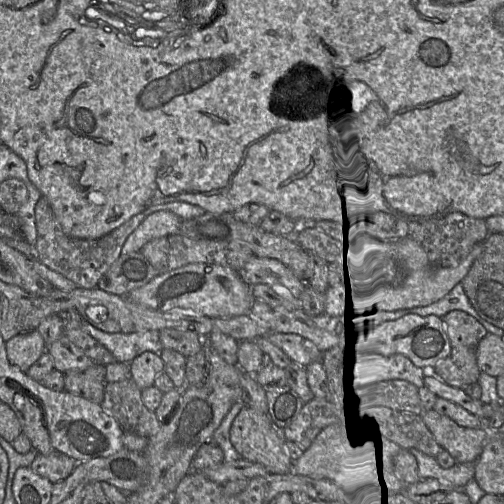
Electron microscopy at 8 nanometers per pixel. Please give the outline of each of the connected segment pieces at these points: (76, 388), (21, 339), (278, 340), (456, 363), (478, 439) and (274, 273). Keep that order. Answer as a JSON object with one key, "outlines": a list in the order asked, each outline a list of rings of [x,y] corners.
{"outlines":[[[[93,363],[84,371],[65,373],[65,390],[102,404],[105,388],[105,366]]],[[[37,329],[15,335],[5,342],[5,346],[9,362],[25,373],[47,351]]],[[[272,332],[266,337],[279,347],[292,362],[304,367],[317,360],[320,355],[320,350],[313,342],[297,334]]],[[[450,311],[442,319],[450,339],[451,352],[430,371],[448,385],[465,391],[479,379],[481,370],[476,350],[479,341],[488,332],[464,311]]],[[[434,409],[422,412],[421,417],[438,445],[445,449],[456,463],[475,462],[490,438],[487,430],[459,426]]],[[[253,255],[238,274],[248,286],[266,284],[287,300],[297,301],[305,289],[303,282],[291,269],[272,258]]]]}

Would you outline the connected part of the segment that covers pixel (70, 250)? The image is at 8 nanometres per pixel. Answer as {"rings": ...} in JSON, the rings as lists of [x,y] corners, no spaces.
{"rings":[[[42,196],[35,206],[37,239],[33,247],[33,256],[51,270],[74,282],[77,288],[94,288],[110,265],[121,255],[121,249],[127,237],[144,219],[144,214],[136,214],[101,238],[93,240],[76,239],[67,236],[62,231],[48,201]]]}

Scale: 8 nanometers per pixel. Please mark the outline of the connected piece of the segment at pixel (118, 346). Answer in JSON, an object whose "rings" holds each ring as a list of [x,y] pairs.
{"rings":[[[86,320],[81,321],[81,328],[108,349],[117,361],[126,364],[145,351],[160,353],[163,349],[158,330],[107,333],[94,327]]]}

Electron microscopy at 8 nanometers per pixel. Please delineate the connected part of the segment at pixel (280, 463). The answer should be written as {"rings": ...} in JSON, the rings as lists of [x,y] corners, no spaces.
{"rings":[[[244,406],[231,424],[230,441],[240,458],[262,464],[269,474],[285,474],[291,471],[292,459],[284,448],[284,438],[267,413]]]}

